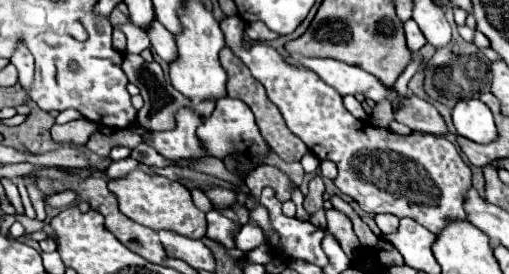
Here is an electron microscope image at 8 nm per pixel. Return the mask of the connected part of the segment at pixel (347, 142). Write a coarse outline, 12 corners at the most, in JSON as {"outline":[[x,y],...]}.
{"outline":[[244,20],[226,46],[368,214],[466,220],[472,172],[446,136],[356,120]]}

